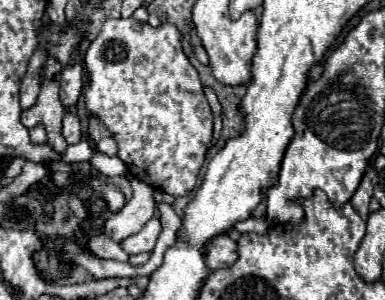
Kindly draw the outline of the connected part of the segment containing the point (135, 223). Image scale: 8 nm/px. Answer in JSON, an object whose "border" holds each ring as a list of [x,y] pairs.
{"border":[[[134,179],[132,189],[134,189],[134,195],[126,203],[128,213],[116,213],[104,225],[106,235],[112,237],[116,243],[126,239],[128,235],[138,233],[154,217],[154,207],[156,207],[154,187],[150,187],[140,179]]]}

